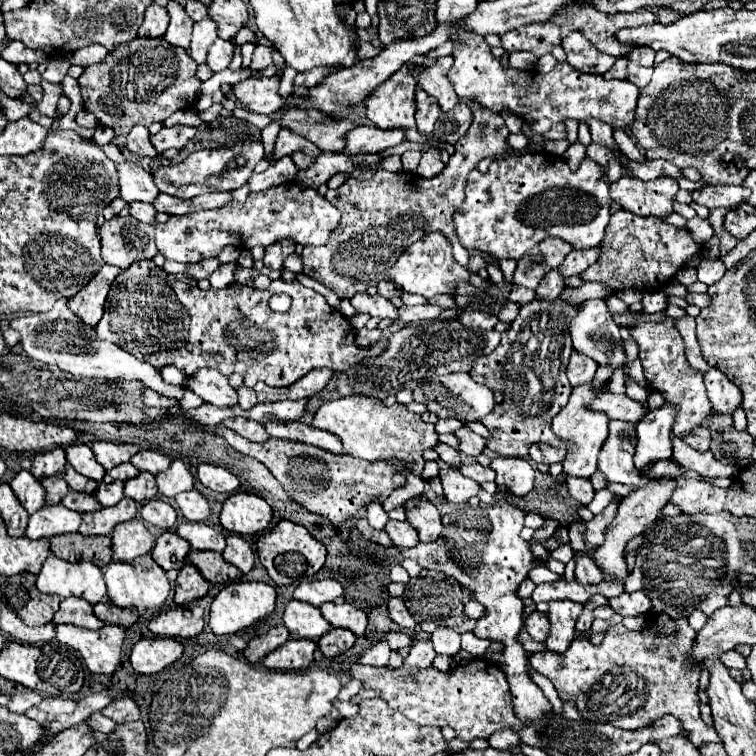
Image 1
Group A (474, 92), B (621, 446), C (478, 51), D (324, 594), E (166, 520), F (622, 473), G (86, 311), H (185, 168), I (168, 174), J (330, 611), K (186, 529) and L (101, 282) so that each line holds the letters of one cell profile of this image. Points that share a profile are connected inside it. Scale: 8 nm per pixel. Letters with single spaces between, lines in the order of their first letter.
A C
B F
D
E
G L
H I
J
K

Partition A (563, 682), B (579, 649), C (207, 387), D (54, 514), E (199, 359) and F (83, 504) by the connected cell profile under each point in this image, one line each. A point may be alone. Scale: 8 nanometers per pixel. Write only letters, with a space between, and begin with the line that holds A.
A B
C
D
E
F

